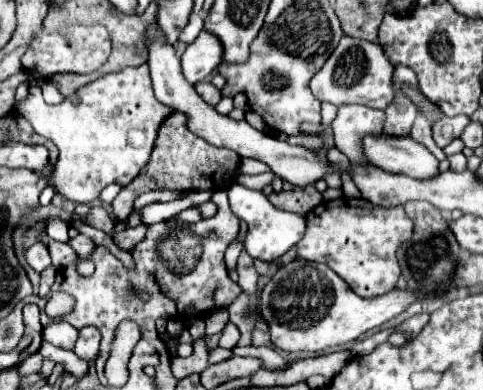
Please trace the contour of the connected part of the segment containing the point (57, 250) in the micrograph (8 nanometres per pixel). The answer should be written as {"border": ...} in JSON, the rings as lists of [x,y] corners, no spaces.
{"border":[[[40,234],[40,236],[38,236],[38,240],[40,240],[40,242],[44,242],[44,244],[48,246],[50,256],[52,256],[52,264],[54,264],[56,268],[64,268],[64,266],[68,266],[68,264],[76,258],[76,252],[74,252],[68,244],[56,242],[56,240],[48,238],[48,234]]]}

